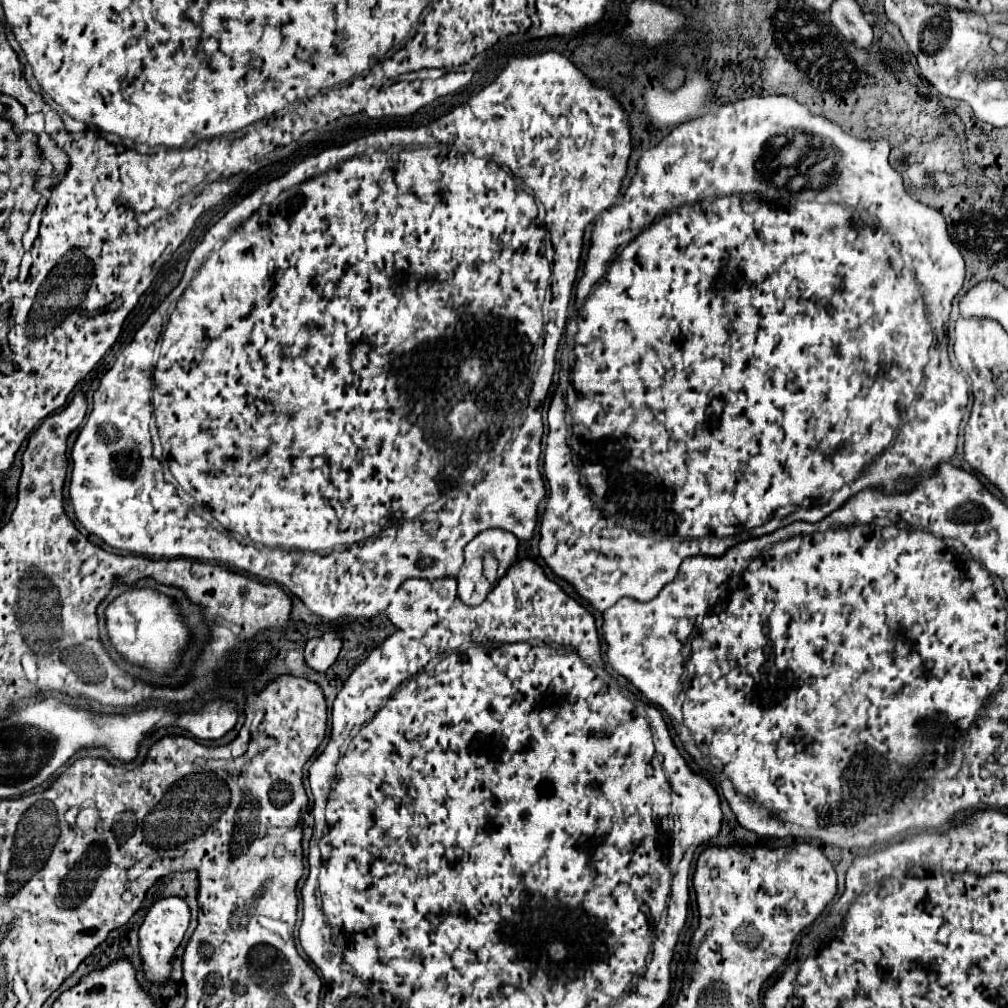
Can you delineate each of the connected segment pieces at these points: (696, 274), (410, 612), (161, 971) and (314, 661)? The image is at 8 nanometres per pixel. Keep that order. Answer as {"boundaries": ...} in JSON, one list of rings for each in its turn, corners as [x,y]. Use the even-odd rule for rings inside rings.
{"boundaries":[[[[752,96],[746,100],[738,100],[734,104],[724,104],[716,114],[706,114],[706,116],[700,116],[700,118],[694,118],[694,120],[688,120],[676,126],[662,142],[642,154],[636,176],[632,178],[622,198],[621,195],[618,196],[616,204],[606,208],[608,213],[606,210],[600,212],[586,228],[584,234],[592,234],[592,246],[588,250],[584,276],[580,278],[580,284],[576,288],[576,308],[582,308],[582,310],[580,310],[576,346],[572,350],[570,386],[568,390],[556,388],[556,394],[548,408],[548,438],[546,438],[546,450],[544,450],[544,474],[550,484],[550,500],[546,504],[546,510],[542,514],[542,524],[540,524],[540,556],[544,558],[544,562],[550,566],[550,570],[556,576],[568,580],[576,588],[576,592],[582,598],[586,598],[596,610],[604,612],[606,608],[616,604],[624,596],[640,600],[640,602],[650,602],[668,582],[676,578],[680,564],[688,556],[696,556],[696,554],[722,556],[730,546],[744,542],[750,536],[764,536],[764,534],[770,534],[798,520],[818,522],[824,516],[828,516],[830,512],[834,512],[836,508],[840,508],[856,492],[876,486],[876,484],[884,486],[886,492],[904,490],[906,484],[900,484],[902,476],[910,476],[910,478],[930,476],[936,464],[946,462],[954,456],[956,442],[958,442],[958,424],[968,404],[968,382],[960,372],[952,368],[946,331],[950,310],[952,310],[952,300],[956,298],[956,292],[962,290],[964,283],[964,259],[946,232],[944,216],[936,212],[934,208],[912,200],[906,194],[902,176],[888,164],[888,152],[890,152],[890,146],[886,140],[876,140],[876,142],[858,140],[842,132],[840,126],[828,122],[824,116],[810,114],[806,106],[798,104],[792,98]],[[794,130],[802,134],[806,142],[812,136],[820,138],[824,142],[822,146],[830,144],[842,156],[840,162],[836,164],[838,166],[836,180],[826,186],[826,194],[822,194],[822,198],[814,198],[814,194],[810,194],[810,190],[806,188],[786,190],[784,186],[784,190],[774,190],[774,186],[766,186],[766,182],[758,178],[758,158],[762,158],[762,150],[766,150],[766,142],[770,142],[772,136],[788,134]],[[824,204],[852,206],[854,212],[868,214],[868,218],[876,226],[868,228],[868,226],[858,226],[856,222],[854,230],[840,228],[840,214],[824,212]],[[566,402],[568,402],[570,416],[572,416],[570,446],[566,440],[568,426],[564,420]],[[580,476],[594,490],[594,498],[600,508],[592,502],[590,490],[580,482]],[[814,500],[828,500],[828,502],[824,502],[822,506],[814,506],[814,508],[802,508]],[[642,532],[656,534],[652,538],[660,538],[660,540],[652,542],[652,538],[642,536]],[[676,534],[682,536],[684,540],[672,542],[670,538]]],[[[412,578],[398,588],[392,604],[386,608],[386,616],[396,626],[396,632],[402,630],[408,638],[420,640],[432,626],[436,626],[448,614],[454,600],[456,600],[456,578],[434,580],[434,582]]],[[[168,896],[168,898],[156,900],[154,906],[148,910],[138,934],[140,934],[140,956],[142,956],[142,962],[144,962],[144,970],[146,970],[146,976],[152,982],[162,984],[162,982],[168,980],[170,970],[172,970],[170,960],[174,956],[174,950],[182,942],[188,924],[190,924],[190,908],[178,896]]],[[[328,632],[326,636],[312,638],[306,644],[306,664],[316,672],[326,672],[338,658],[338,652],[342,648],[340,636],[336,632]]]]}

